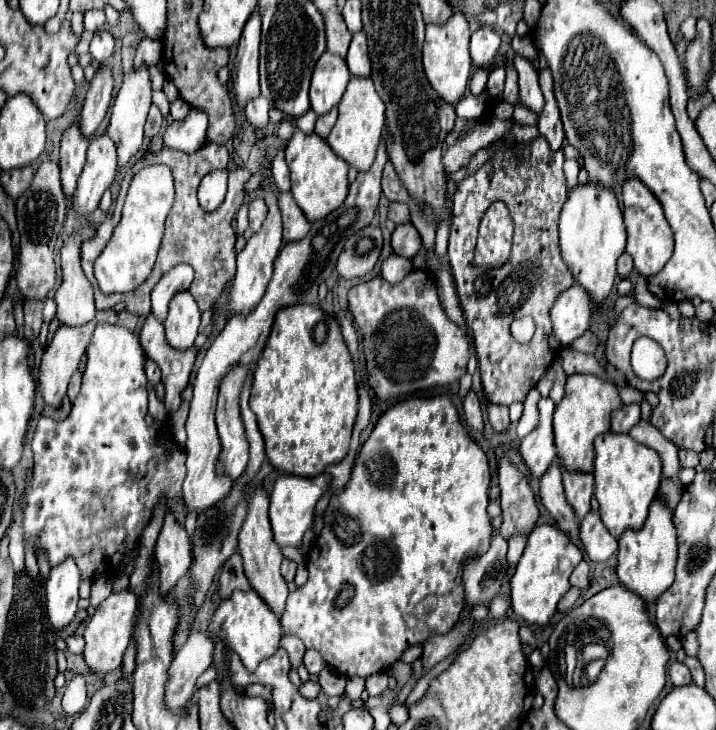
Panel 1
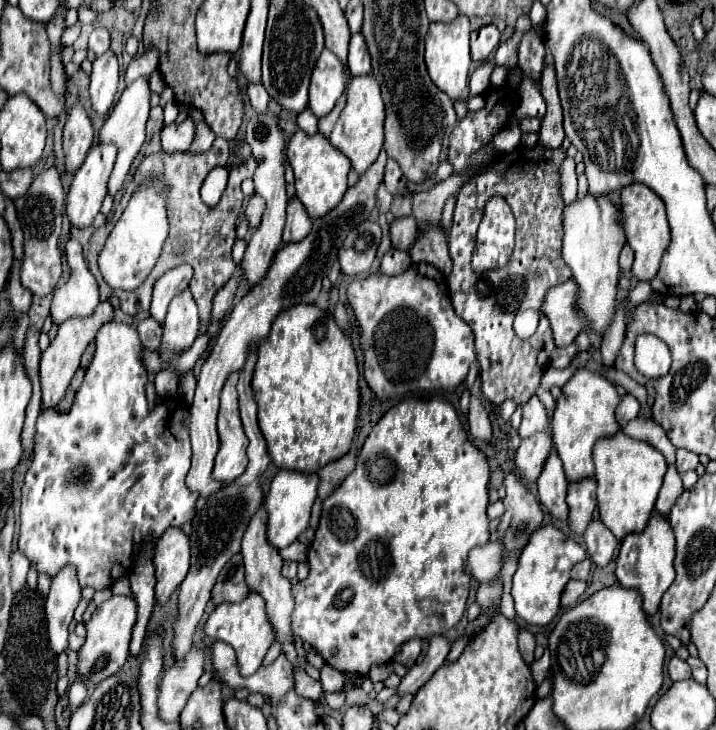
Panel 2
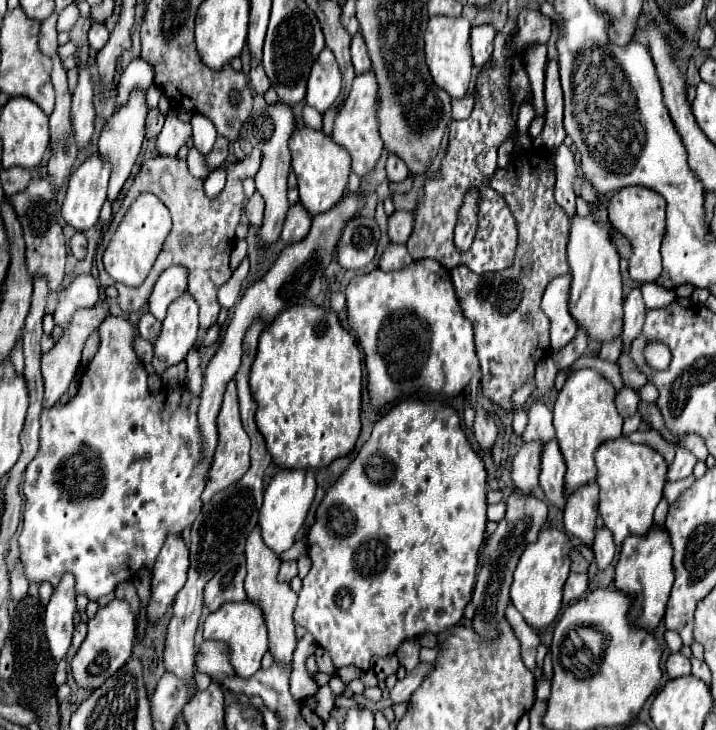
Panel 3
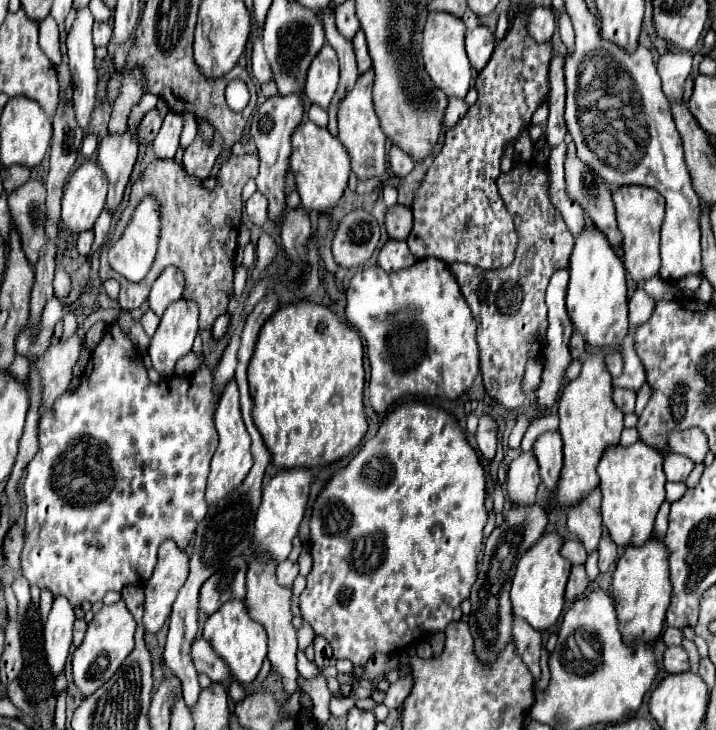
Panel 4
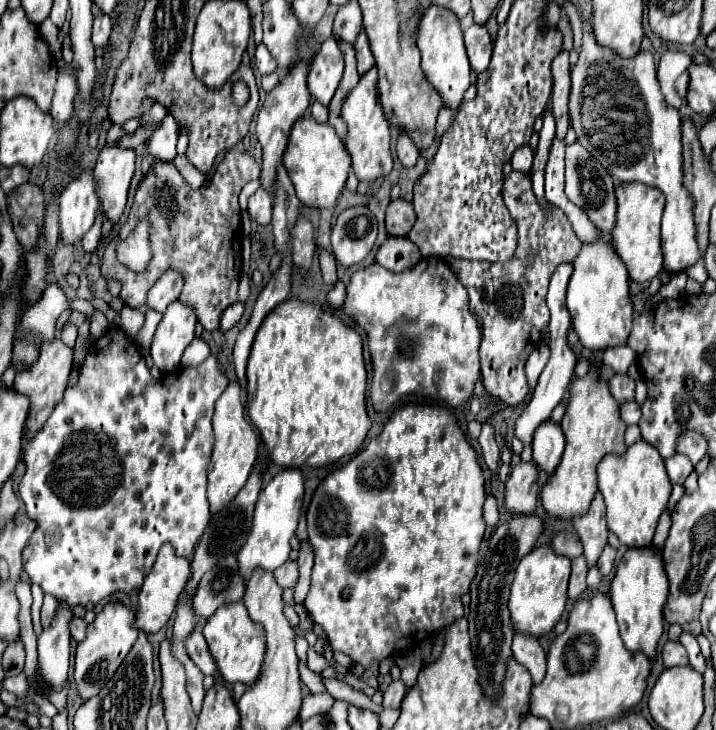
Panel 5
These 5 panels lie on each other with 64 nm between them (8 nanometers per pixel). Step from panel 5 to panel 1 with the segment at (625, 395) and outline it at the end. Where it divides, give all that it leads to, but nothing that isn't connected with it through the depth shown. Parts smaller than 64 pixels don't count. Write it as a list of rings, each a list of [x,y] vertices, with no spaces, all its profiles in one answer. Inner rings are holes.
[[[624,406],[620,410],[614,410],[610,416],[610,432],[616,434],[628,434],[636,424],[640,422],[640,406]]]

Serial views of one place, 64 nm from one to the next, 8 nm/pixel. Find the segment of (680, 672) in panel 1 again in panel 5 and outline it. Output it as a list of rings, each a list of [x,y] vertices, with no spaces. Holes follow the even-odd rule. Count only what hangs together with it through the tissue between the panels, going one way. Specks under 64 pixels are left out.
[[[666,642],[662,648],[662,660],[664,660],[666,668],[688,666],[688,656],[686,656],[686,650],[680,642]]]

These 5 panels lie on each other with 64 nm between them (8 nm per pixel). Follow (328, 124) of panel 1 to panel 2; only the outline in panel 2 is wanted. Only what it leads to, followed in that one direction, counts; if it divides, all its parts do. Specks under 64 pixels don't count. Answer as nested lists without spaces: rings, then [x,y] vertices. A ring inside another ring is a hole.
[[[344,96],[336,102],[336,106],[334,106],[334,110],[328,114],[328,116],[324,116],[324,118],[320,118],[318,120],[318,132],[322,134],[322,136],[330,136],[330,132],[332,132],[332,128],[334,128],[334,124],[336,124],[336,120],[338,120],[338,116],[340,116],[340,110],[344,108]]]

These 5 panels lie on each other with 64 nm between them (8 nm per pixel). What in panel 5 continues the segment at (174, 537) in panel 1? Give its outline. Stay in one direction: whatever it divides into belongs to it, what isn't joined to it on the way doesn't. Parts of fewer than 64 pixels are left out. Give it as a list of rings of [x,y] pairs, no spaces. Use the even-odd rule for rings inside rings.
[[[164,544],[160,548],[160,554],[158,554],[158,560],[154,564],[154,568],[150,570],[150,574],[144,578],[144,584],[140,588],[140,596],[138,596],[138,612],[136,612],[136,622],[134,626],[144,630],[146,634],[148,632],[158,632],[170,618],[172,618],[172,612],[176,608],[176,602],[188,582],[188,576],[190,576],[190,560],[188,558],[182,558],[174,552],[172,544]]]

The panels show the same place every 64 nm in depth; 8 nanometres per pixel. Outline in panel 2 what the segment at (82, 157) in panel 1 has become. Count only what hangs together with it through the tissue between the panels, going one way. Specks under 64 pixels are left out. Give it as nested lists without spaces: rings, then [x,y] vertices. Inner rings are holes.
[[[74,106],[74,110],[66,118],[62,146],[64,146],[64,172],[74,176],[82,166],[90,146],[92,146],[92,120],[86,108]]]

